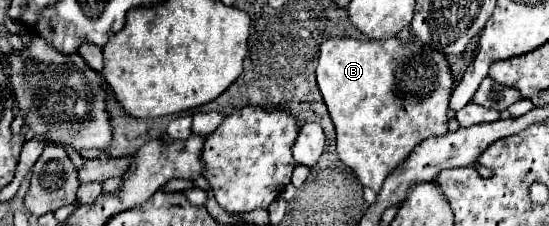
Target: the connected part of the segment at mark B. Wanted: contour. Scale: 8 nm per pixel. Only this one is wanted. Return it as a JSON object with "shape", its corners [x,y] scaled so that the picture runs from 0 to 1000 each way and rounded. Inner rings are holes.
{"shape":[[[597,173],[583,208],[583,261],[576,305],[576,350],[590,456],[601,491],[605,544],[612,562],[612,659],[616,695],[634,730],[663,827],[692,854],[699,792],[780,606],[816,588],[816,429],[827,394],[820,305],[809,243],[787,226],[783,208],[765,208],[765,190],[747,181],[740,199],[725,173],[692,181],[652,181],[652,173]]]}

